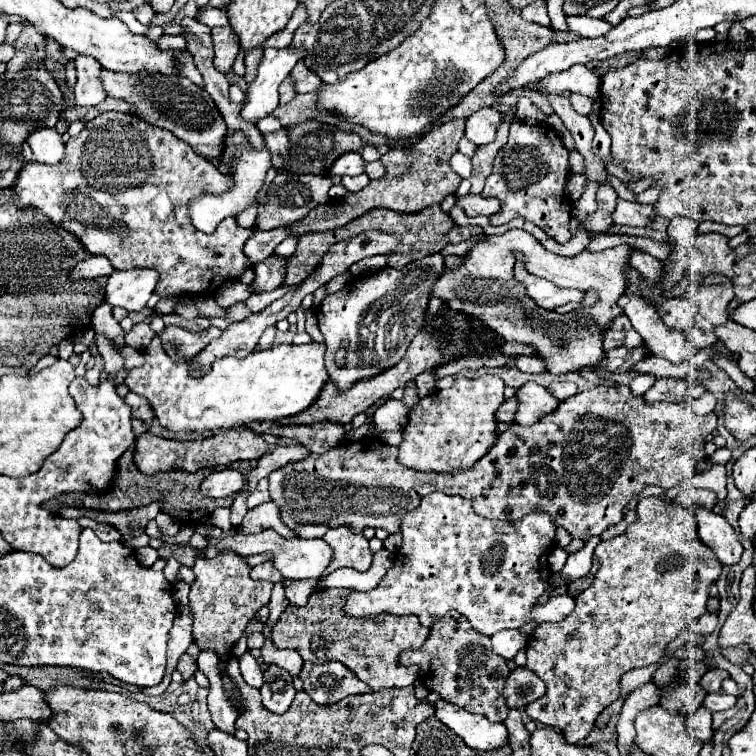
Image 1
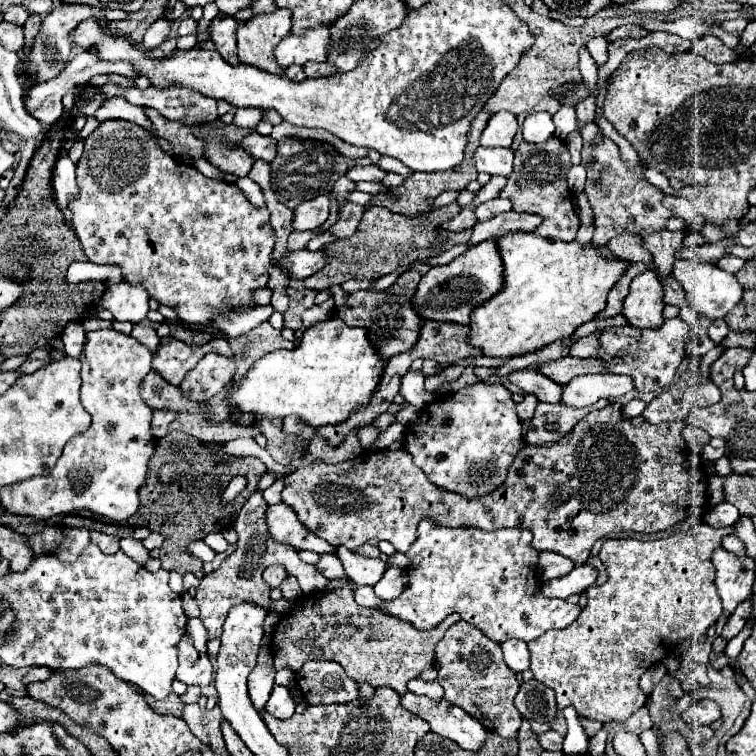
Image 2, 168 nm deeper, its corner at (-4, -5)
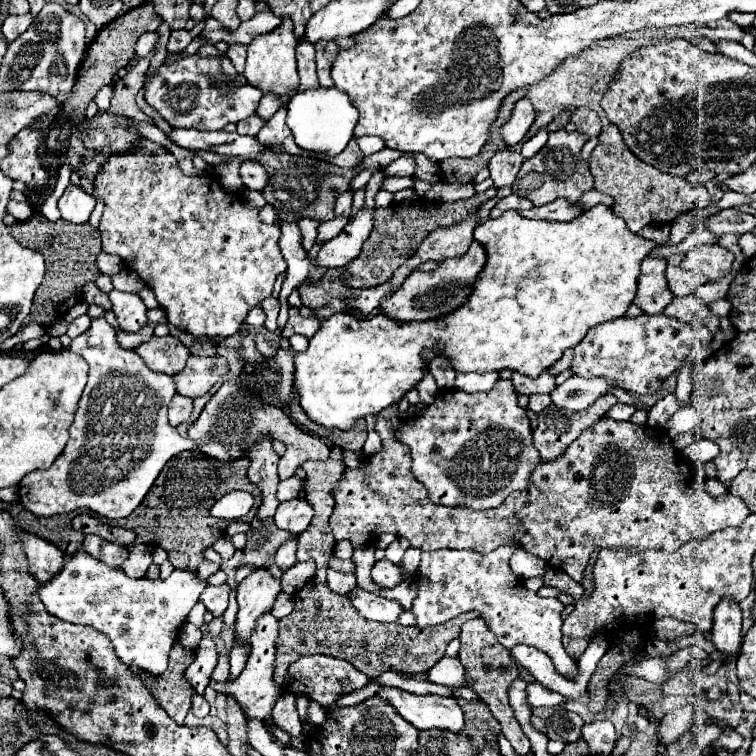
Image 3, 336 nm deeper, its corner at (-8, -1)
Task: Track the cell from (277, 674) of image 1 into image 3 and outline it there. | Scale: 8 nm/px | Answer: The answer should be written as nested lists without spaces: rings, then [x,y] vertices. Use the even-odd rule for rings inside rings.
[[[284,692],[280,696],[280,700],[276,702],[276,706],[272,710],[272,716],[274,716],[274,722],[292,736],[292,746],[298,750],[306,750],[306,746],[304,746],[306,742],[302,736],[302,722],[298,716],[296,700],[294,700],[292,692]]]

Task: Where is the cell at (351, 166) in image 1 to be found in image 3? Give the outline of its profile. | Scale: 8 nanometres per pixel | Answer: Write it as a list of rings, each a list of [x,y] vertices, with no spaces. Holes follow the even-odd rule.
[[[402,156],[382,170],[386,176],[396,176],[396,174],[398,176],[412,176],[414,174],[414,160],[410,156]]]

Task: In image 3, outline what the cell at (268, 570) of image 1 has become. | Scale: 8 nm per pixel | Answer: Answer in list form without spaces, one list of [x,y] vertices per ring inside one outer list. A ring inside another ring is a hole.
[[[296,538],[284,542],[278,552],[276,552],[276,564],[282,572],[286,572],[288,568],[292,568],[296,564]]]

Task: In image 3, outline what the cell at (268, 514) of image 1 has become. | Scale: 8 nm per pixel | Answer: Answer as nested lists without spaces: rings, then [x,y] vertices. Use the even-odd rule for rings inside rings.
[[[296,498],[296,500],[282,502],[278,506],[276,516],[274,516],[274,524],[280,530],[286,530],[286,532],[292,532],[298,536],[300,532],[304,532],[308,528],[312,516],[314,516],[312,506],[304,498]]]

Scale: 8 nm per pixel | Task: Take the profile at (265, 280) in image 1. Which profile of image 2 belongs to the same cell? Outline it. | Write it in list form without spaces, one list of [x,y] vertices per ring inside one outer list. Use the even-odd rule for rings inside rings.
[[[298,250],[292,252],[292,256],[286,256],[282,260],[282,266],[286,266],[286,270],[290,272],[292,278],[308,278],[312,274],[316,274],[318,270],[322,270],[328,262],[328,256],[324,250],[318,252],[310,252],[310,250]]]

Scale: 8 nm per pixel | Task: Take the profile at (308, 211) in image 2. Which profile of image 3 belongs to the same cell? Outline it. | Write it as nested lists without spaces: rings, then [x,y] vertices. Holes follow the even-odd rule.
[[[348,190],[348,192],[337,197],[334,208],[335,216],[348,216],[350,208],[352,208],[352,192]]]

